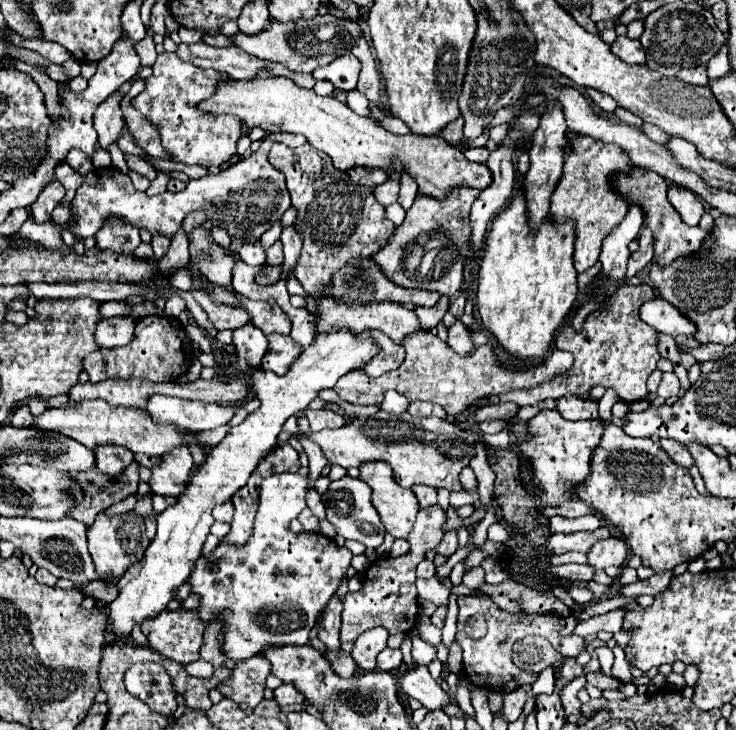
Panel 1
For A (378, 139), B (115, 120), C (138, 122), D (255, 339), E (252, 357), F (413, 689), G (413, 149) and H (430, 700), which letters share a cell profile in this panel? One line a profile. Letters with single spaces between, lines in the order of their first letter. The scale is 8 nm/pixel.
A G
B
C
D E
F H

